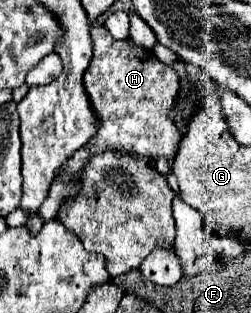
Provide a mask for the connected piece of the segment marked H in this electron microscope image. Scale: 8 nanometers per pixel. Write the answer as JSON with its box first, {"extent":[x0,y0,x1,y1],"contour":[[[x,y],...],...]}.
{"extent":[39,26,181,222],"contour":[[[105,26],[91,28],[93,40],[93,58],[89,68],[83,74],[83,86],[91,100],[91,108],[95,110],[99,124],[97,134],[81,146],[71,158],[61,166],[57,178],[49,186],[49,194],[39,208],[39,216],[43,222],[55,218],[55,210],[63,204],[63,198],[69,198],[75,190],[75,174],[83,168],[83,164],[93,156],[107,148],[135,152],[137,156],[147,156],[157,160],[159,156],[169,158],[175,146],[181,140],[181,134],[175,122],[169,118],[171,106],[179,92],[179,78],[171,66],[165,66],[155,58],[153,52],[135,46],[129,40],[111,40],[113,36]]]}

